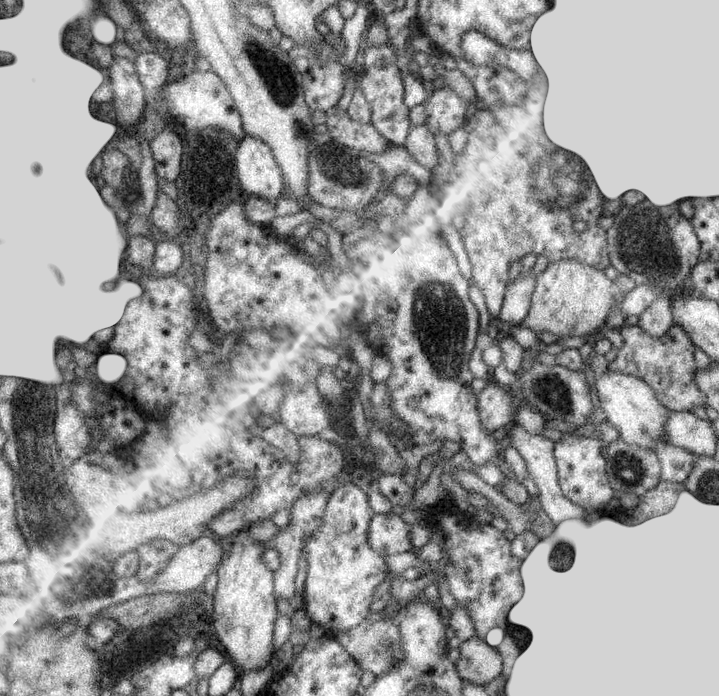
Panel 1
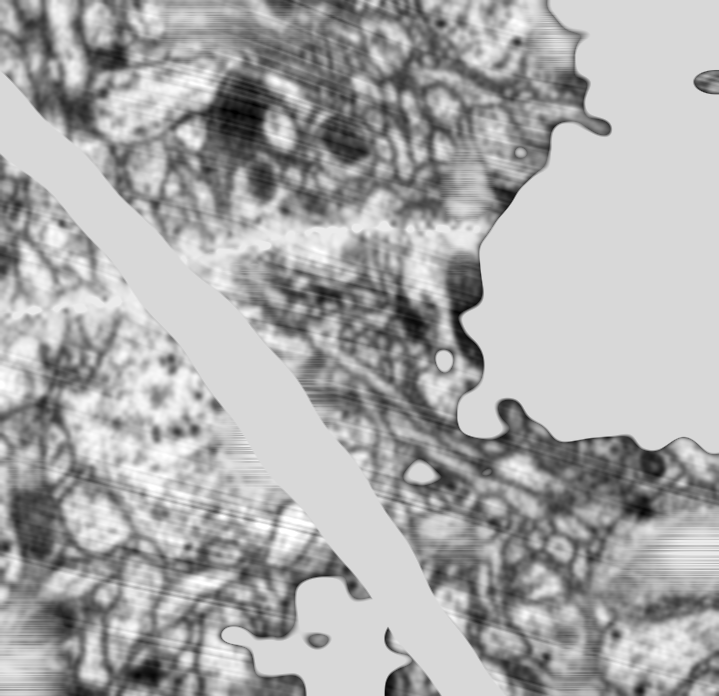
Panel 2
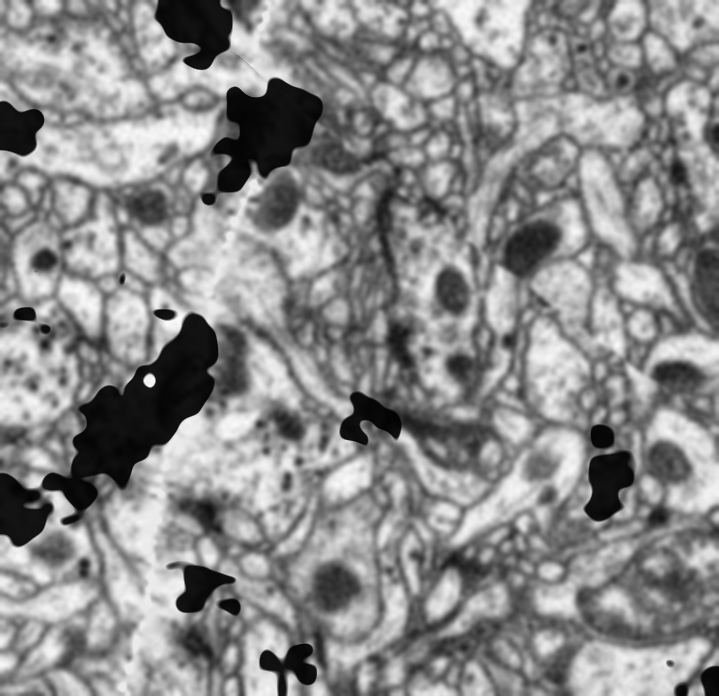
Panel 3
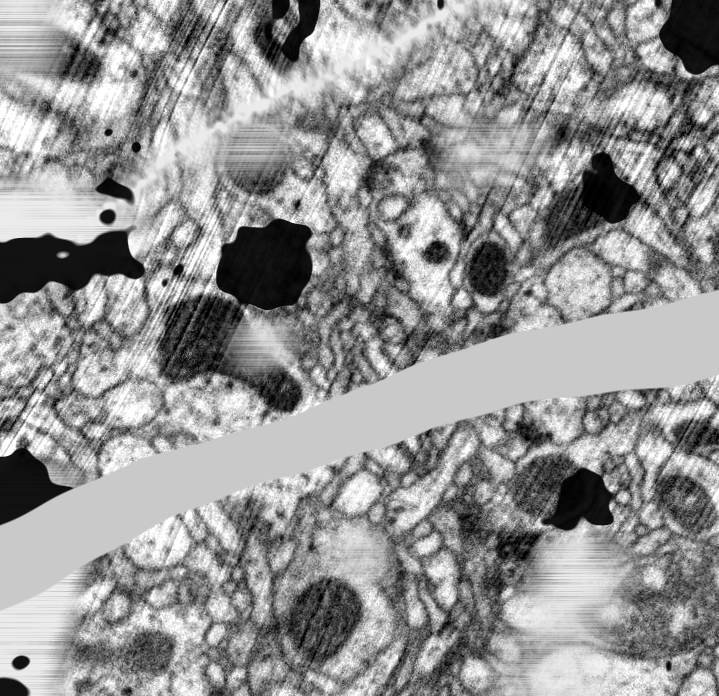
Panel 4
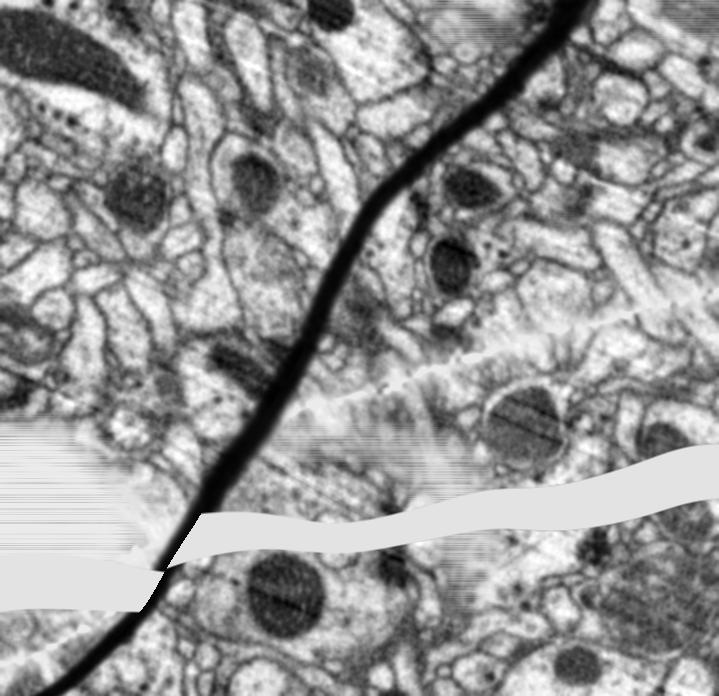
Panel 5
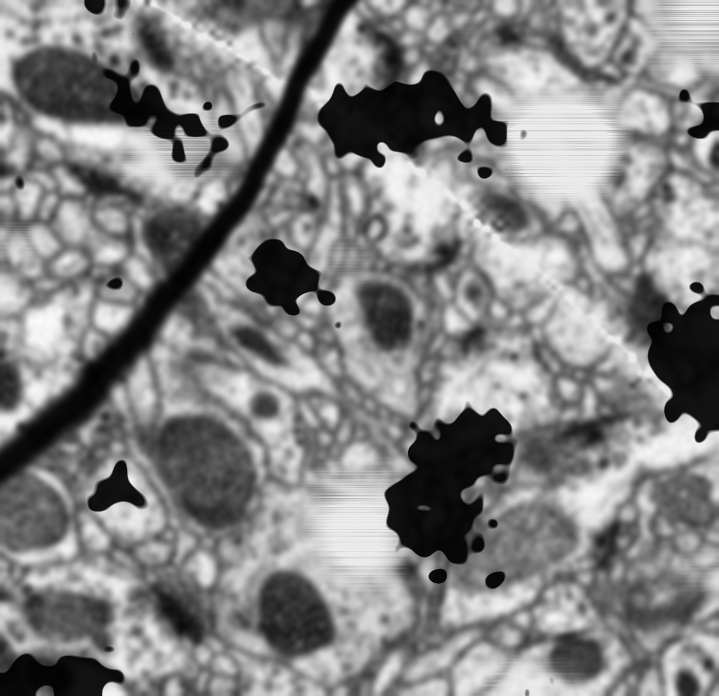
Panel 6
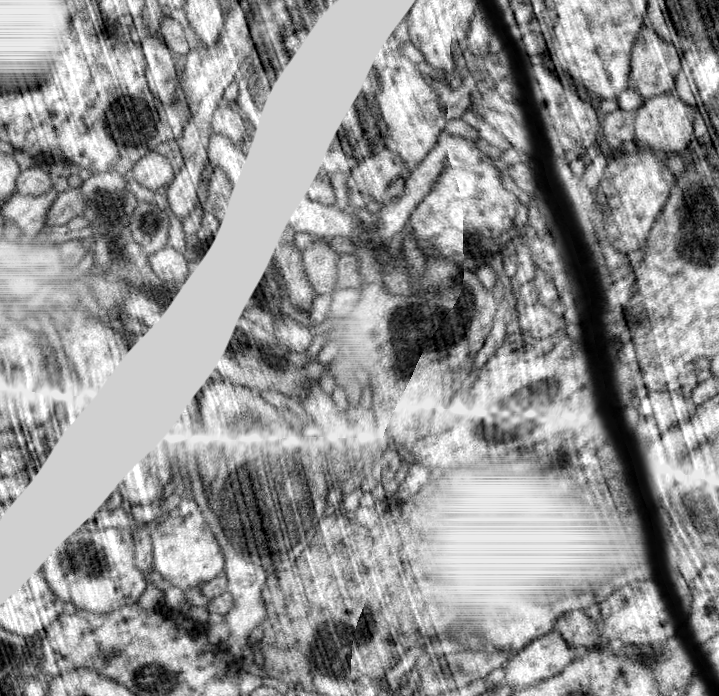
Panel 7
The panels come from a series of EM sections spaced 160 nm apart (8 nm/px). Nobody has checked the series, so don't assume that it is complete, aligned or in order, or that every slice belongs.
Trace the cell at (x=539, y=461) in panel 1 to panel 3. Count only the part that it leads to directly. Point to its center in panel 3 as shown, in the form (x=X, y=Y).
(x=508, y=425)

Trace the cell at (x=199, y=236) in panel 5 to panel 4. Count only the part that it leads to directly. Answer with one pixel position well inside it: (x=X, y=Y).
(x=146, y=241)

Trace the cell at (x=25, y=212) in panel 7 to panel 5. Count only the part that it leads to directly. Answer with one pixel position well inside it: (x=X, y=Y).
(x=16, y=248)

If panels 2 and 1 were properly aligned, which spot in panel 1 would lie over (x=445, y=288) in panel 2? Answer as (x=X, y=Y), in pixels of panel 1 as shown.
(x=412, y=305)

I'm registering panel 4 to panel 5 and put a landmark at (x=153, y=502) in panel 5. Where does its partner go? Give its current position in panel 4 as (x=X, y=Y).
(x=165, y=535)

